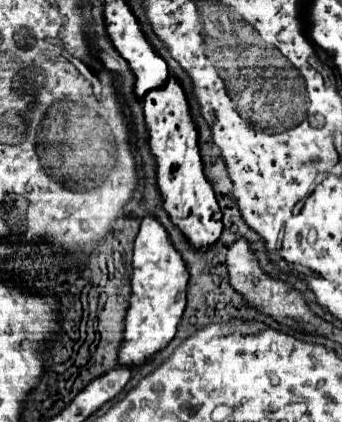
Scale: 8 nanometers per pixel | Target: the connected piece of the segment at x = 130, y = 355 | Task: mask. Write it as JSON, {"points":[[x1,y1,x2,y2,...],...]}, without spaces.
{"points":[[145,217,139,235,135,239,135,251,133,251,131,299,125,317,123,345,119,349,119,361,117,361,121,367,135,369,145,365,175,337,177,325,185,309,187,283,189,283,187,267,179,257,179,253,175,251,175,247,171,245,167,231,153,217]]}

